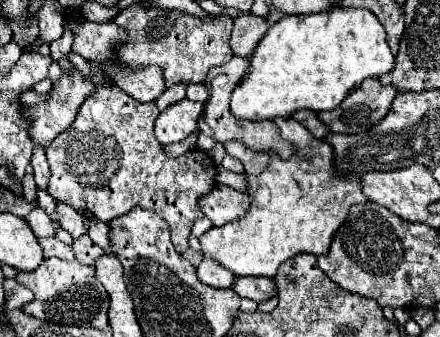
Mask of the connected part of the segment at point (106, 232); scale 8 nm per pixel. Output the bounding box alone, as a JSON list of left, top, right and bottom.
[88,219,116,257]

